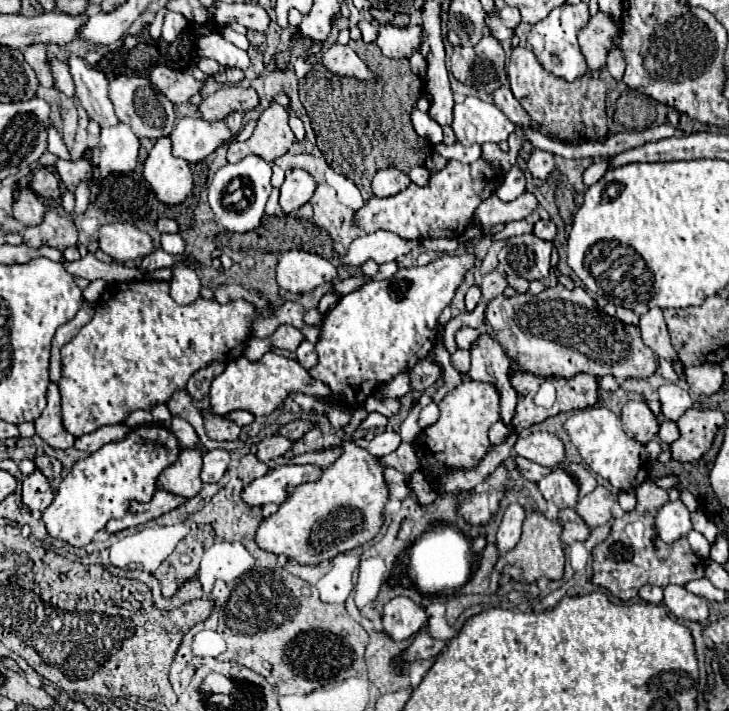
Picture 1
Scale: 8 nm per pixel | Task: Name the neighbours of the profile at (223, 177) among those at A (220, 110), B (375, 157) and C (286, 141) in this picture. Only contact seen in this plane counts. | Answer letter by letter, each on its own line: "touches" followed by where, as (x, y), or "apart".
A: apart
B: apart
C: touches (250, 155)

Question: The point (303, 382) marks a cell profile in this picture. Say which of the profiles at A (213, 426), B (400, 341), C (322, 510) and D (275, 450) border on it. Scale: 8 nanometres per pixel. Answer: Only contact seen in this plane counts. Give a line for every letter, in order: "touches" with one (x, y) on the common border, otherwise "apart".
A: touches (217, 414)
B: touches (322, 382)
C: apart
D: apart

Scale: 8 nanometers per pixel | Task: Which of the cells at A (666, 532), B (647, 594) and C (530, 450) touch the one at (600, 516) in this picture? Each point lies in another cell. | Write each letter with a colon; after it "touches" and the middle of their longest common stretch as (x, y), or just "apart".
A: apart
B: apart
C: apart

